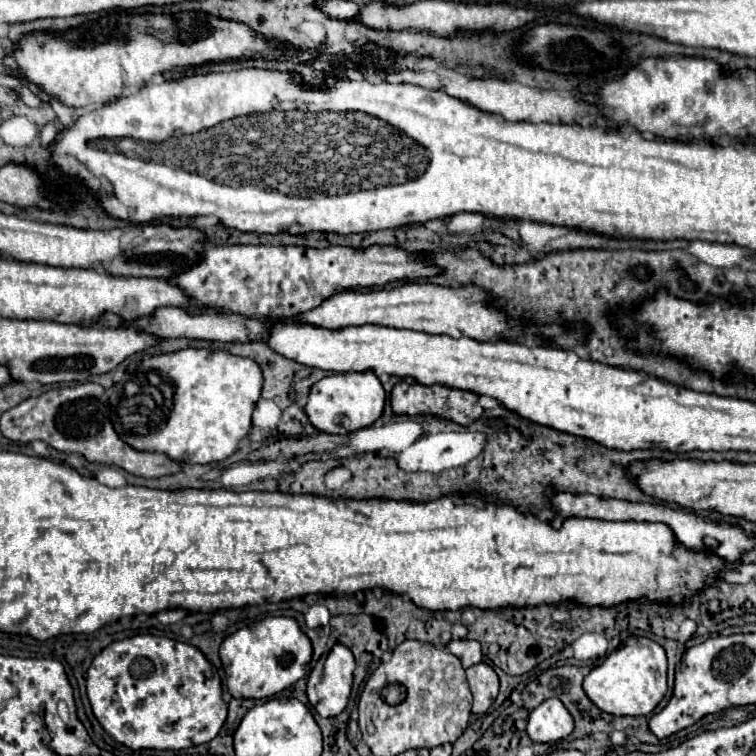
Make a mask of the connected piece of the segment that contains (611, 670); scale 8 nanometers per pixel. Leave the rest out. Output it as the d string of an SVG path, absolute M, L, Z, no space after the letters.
M643 636L629 638L617 650L613 650L597 668L593 668L585 680L583 690L589 700L607 714L613 716L647 716L663 700L667 692L667 656L665 650Z

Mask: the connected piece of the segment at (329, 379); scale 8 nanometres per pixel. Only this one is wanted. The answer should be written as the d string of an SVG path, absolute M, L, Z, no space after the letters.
M347 372L331 374L313 384L305 414L313 428L325 434L351 434L355 430L371 426L383 412L385 390L373 372Z

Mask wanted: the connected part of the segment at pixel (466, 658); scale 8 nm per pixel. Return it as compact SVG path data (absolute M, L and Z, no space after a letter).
M451 640L447 644L447 650L461 660L463 668L469 668L473 664L479 664L483 660L481 644L477 640Z

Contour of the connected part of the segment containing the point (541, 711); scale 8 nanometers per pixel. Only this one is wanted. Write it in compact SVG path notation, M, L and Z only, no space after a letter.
M561 700L541 702L529 716L527 734L533 742L557 742L573 732L573 716Z

